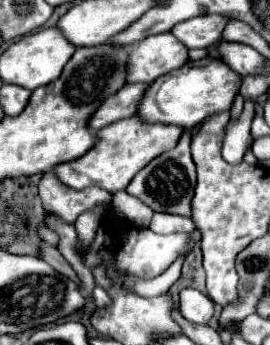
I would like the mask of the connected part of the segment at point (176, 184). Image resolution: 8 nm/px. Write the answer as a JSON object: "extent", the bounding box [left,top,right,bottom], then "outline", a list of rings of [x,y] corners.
{"extent":[125,131,197,217],"outline":[[[185,131],[183,137],[179,139],[177,147],[155,157],[147,167],[143,167],[133,177],[133,181],[129,183],[129,187],[125,191],[129,195],[135,195],[137,199],[141,199],[143,203],[147,203],[157,213],[173,213],[173,215],[191,217],[191,199],[195,193],[197,177],[195,177],[195,163],[191,159],[189,143],[191,143],[191,133]]]}

